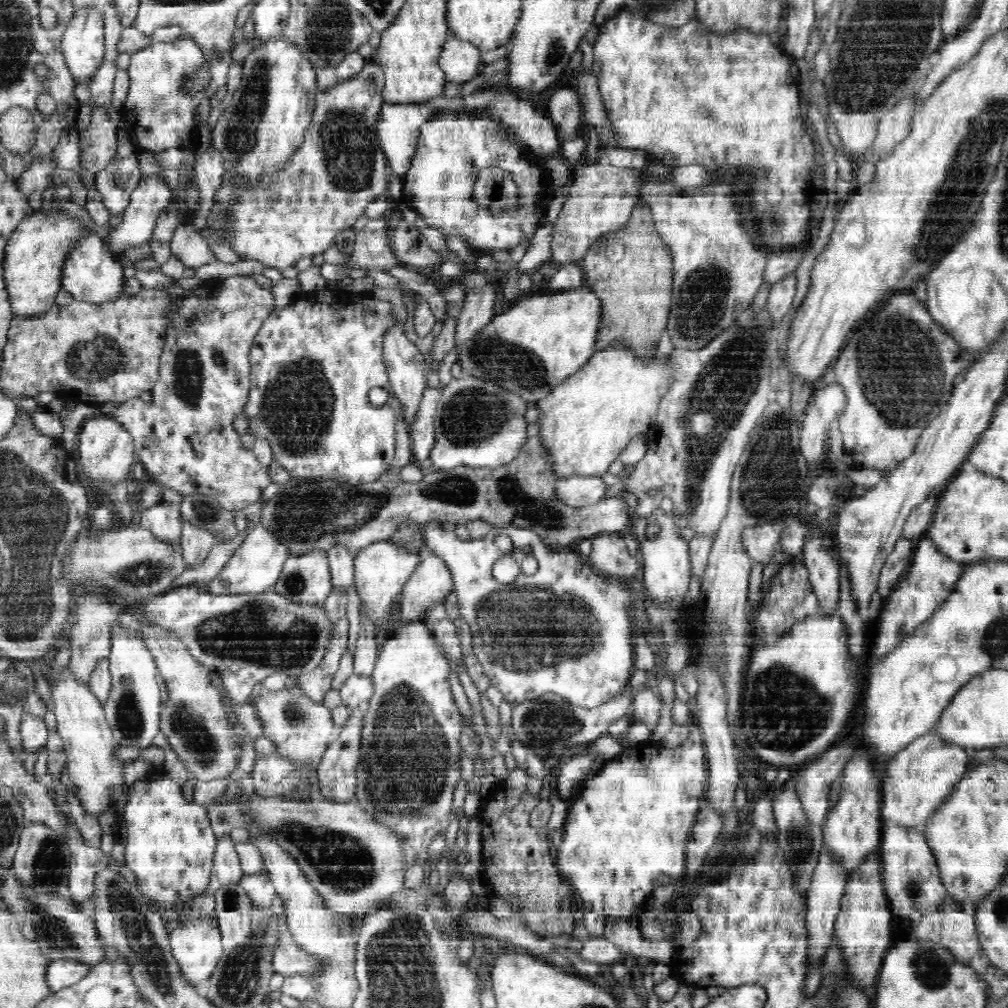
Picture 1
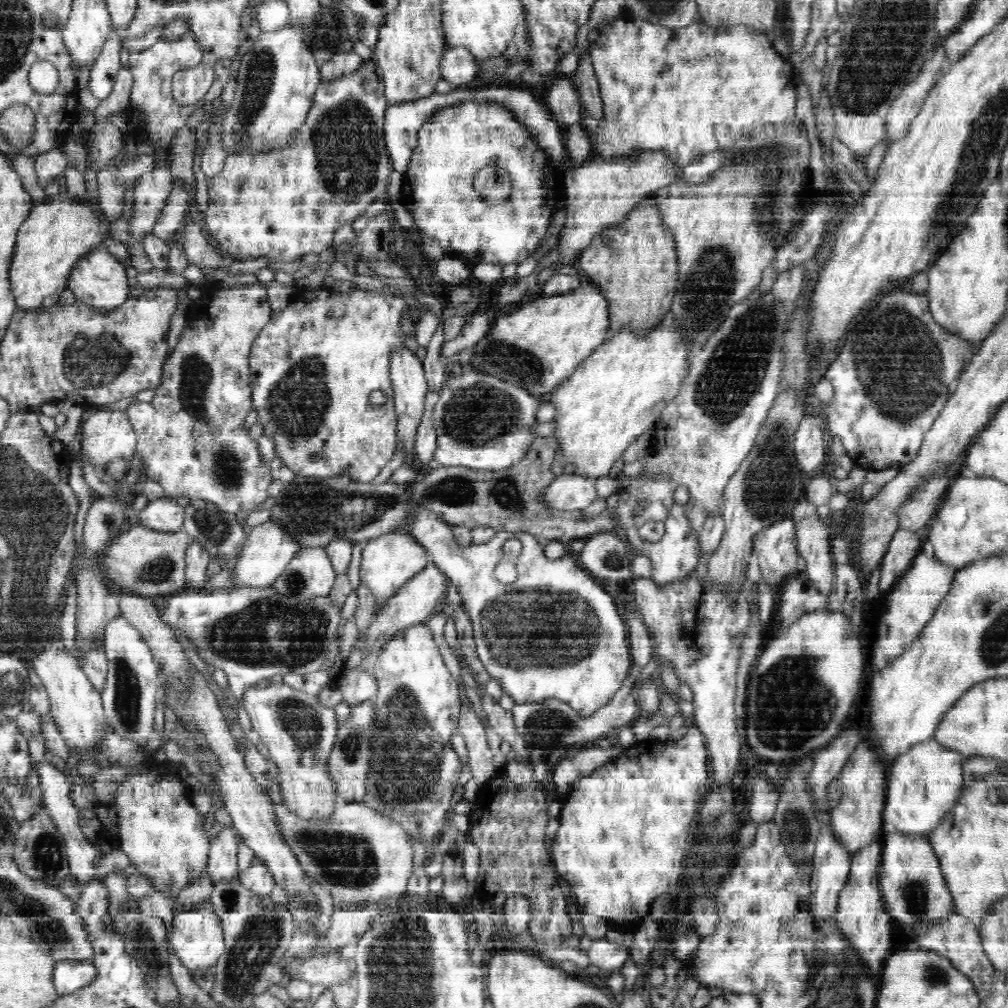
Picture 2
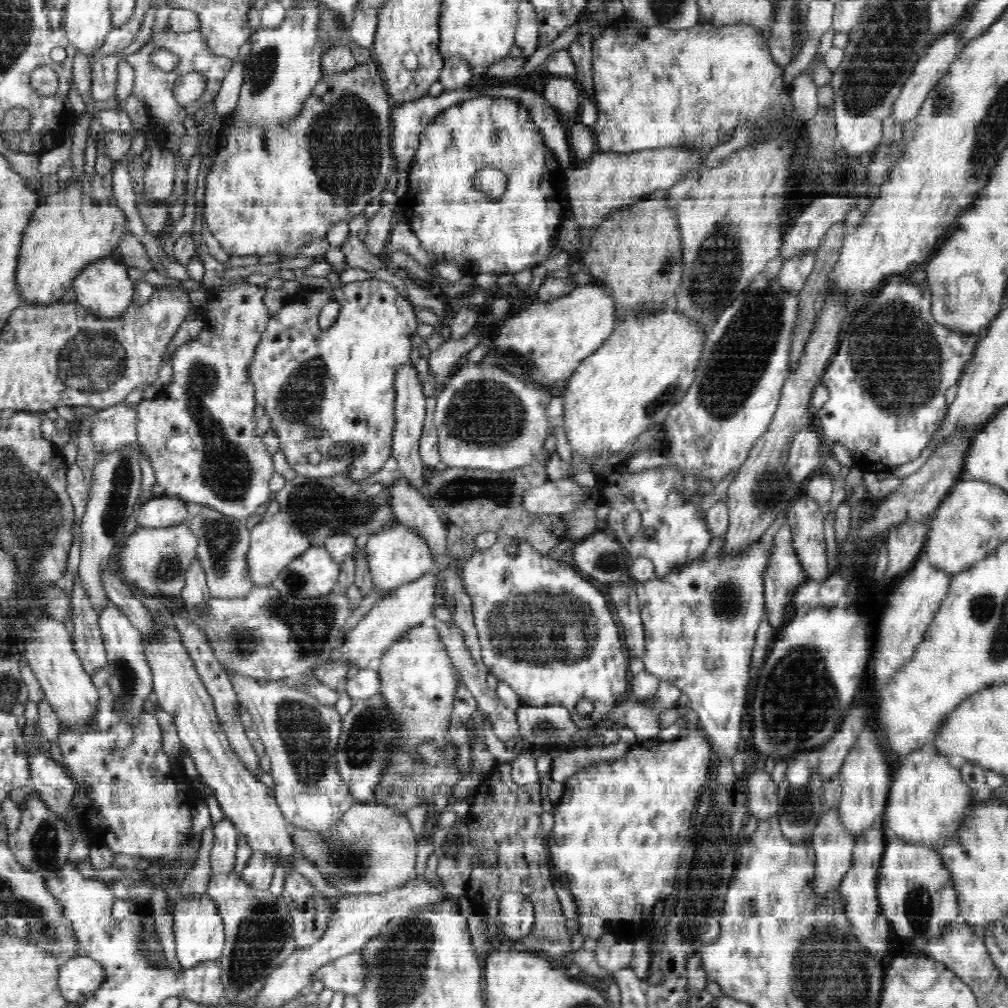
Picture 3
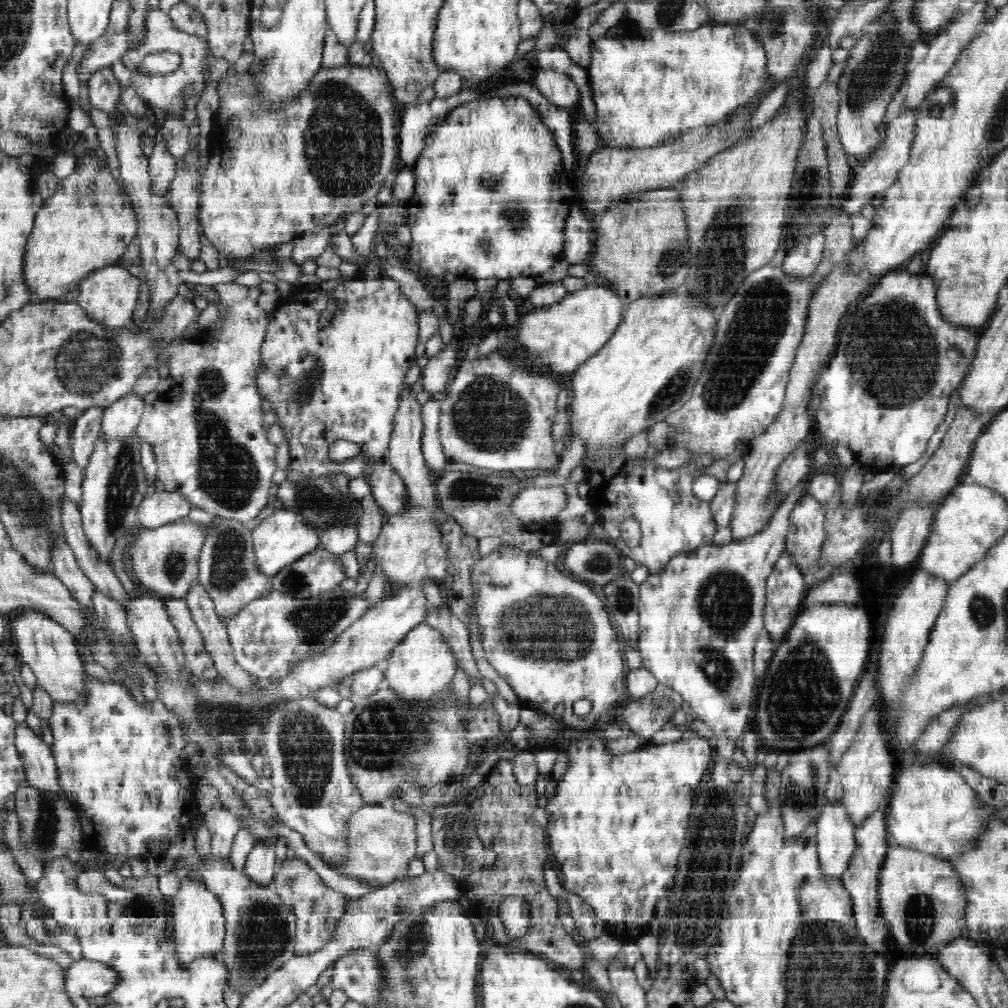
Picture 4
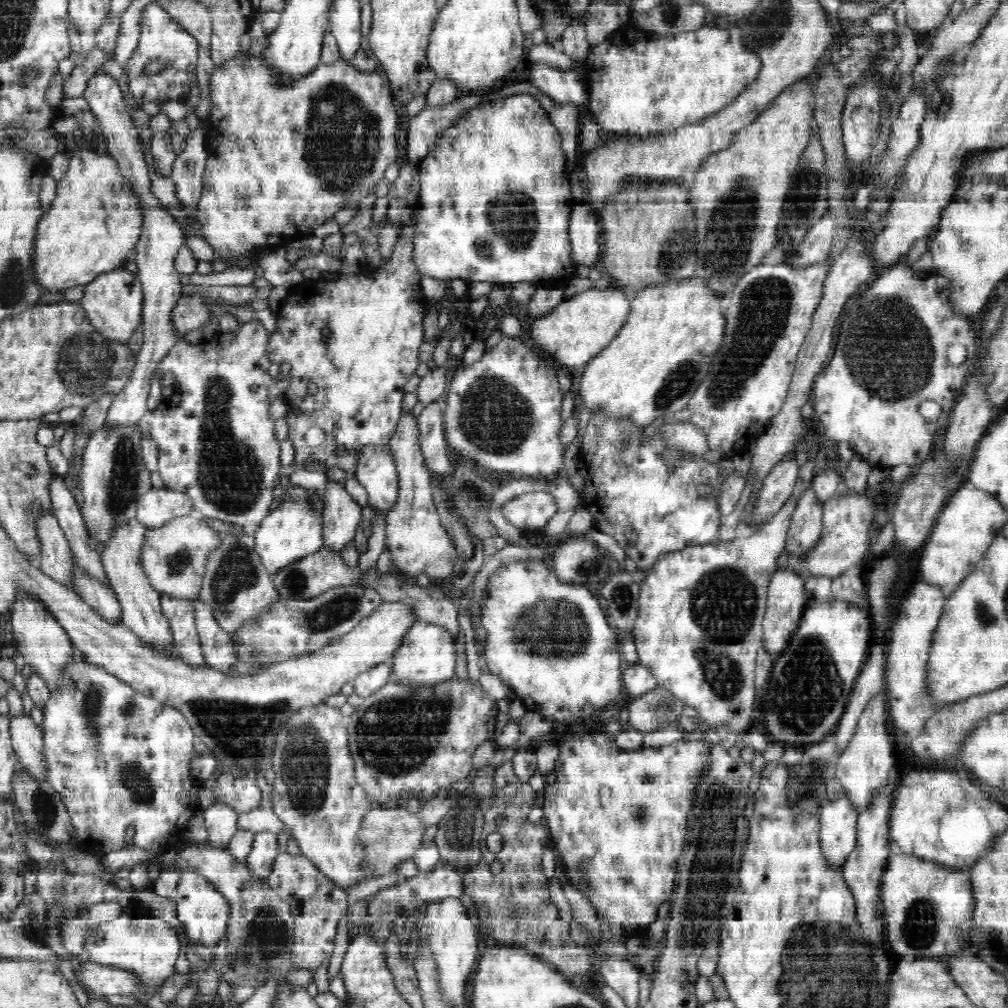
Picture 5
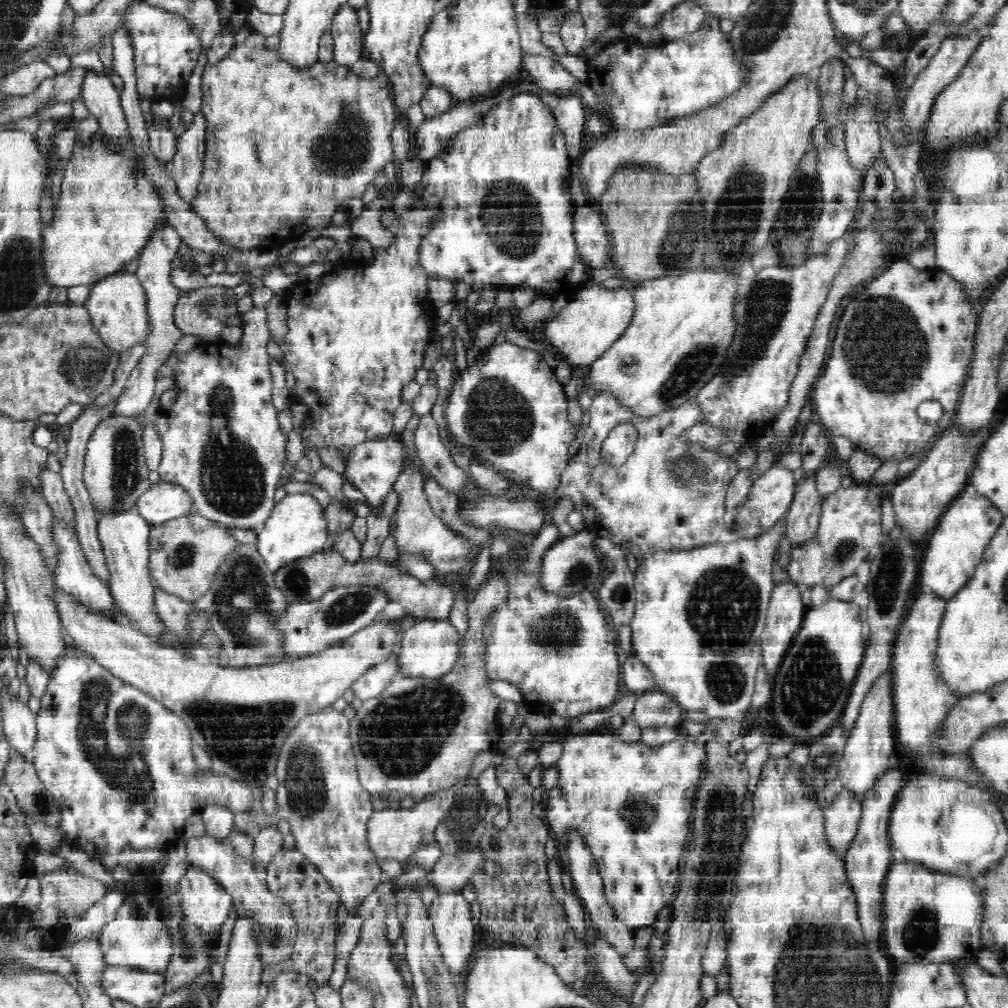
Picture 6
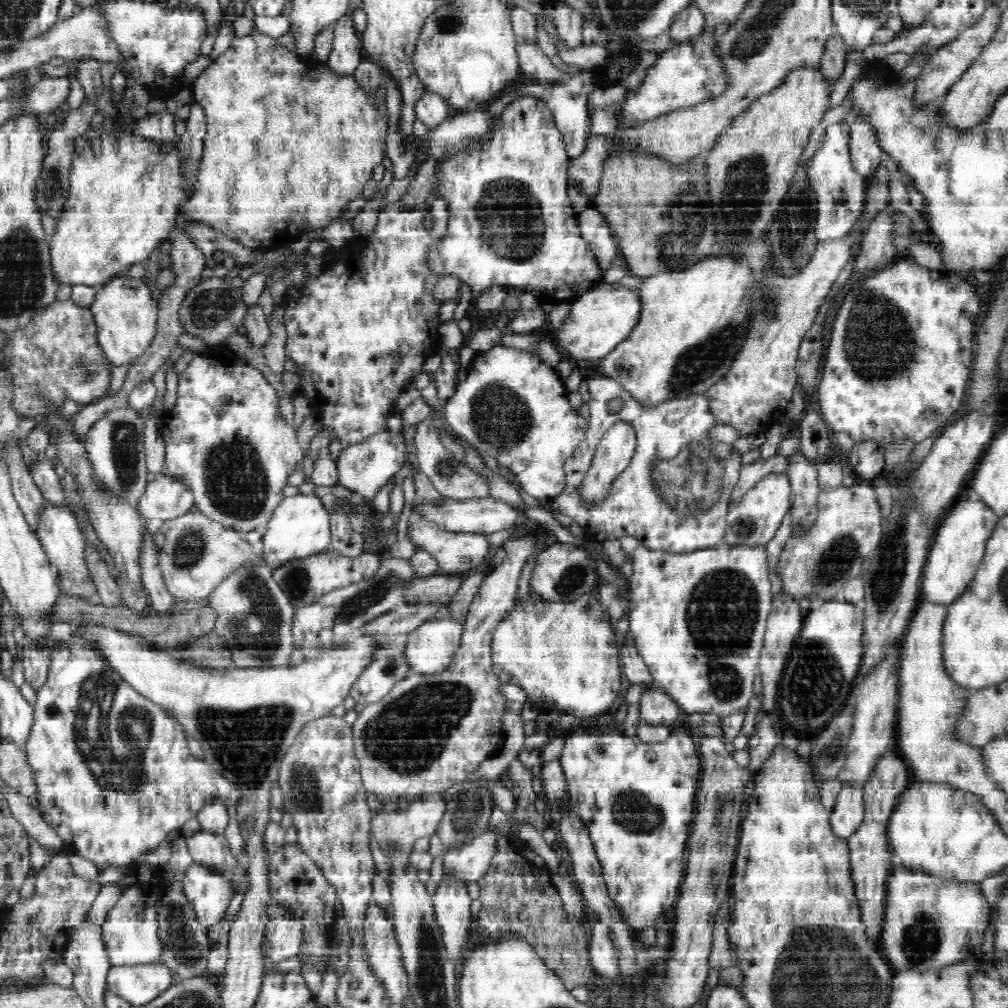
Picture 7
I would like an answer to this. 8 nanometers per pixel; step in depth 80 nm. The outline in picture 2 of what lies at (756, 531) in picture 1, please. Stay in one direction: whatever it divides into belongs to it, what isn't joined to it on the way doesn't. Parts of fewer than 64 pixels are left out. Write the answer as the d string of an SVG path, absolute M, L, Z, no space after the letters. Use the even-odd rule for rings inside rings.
M791 518L771 524L754 536L754 548L758 554L762 578L780 591L788 576L802 569L801 558L795 543L795 528Z

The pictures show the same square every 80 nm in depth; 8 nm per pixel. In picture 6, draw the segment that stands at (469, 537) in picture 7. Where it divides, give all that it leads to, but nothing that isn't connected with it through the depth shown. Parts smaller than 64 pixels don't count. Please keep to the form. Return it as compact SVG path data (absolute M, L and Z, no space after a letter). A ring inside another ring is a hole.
M406 468L395 480L393 490L398 493L397 523L395 524L396 546L400 553L420 554L425 556L435 568L435 574L456 573L464 564L468 564L468 556L476 550L472 541L460 533L450 530L441 518L432 512L428 499L424 494L424 478L422 470L412 472Z

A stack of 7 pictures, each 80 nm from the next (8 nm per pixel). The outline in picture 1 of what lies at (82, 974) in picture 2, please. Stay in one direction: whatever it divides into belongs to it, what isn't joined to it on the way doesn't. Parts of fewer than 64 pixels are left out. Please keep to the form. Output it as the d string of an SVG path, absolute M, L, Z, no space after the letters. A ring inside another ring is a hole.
M50 960L48 970L46 970L46 983L52 993L58 992L62 988L76 984L84 976L88 976L92 966L74 960Z

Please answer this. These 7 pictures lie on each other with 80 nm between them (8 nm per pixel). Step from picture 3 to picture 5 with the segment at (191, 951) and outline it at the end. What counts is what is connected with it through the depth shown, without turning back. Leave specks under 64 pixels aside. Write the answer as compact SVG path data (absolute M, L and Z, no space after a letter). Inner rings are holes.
M186 871L180 876L177 896L174 899L177 904L177 920L184 923L188 934L187 946L193 950L197 945L215 949L219 941L227 936L228 904L225 903L224 895L216 891L204 876Z

